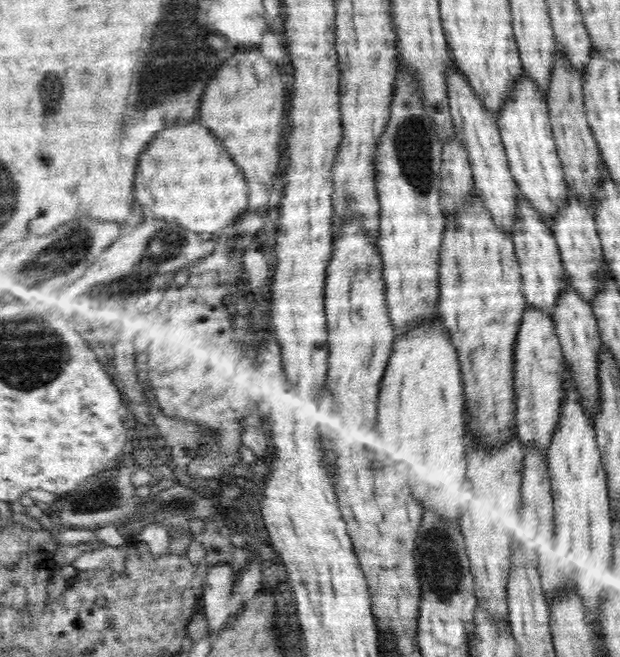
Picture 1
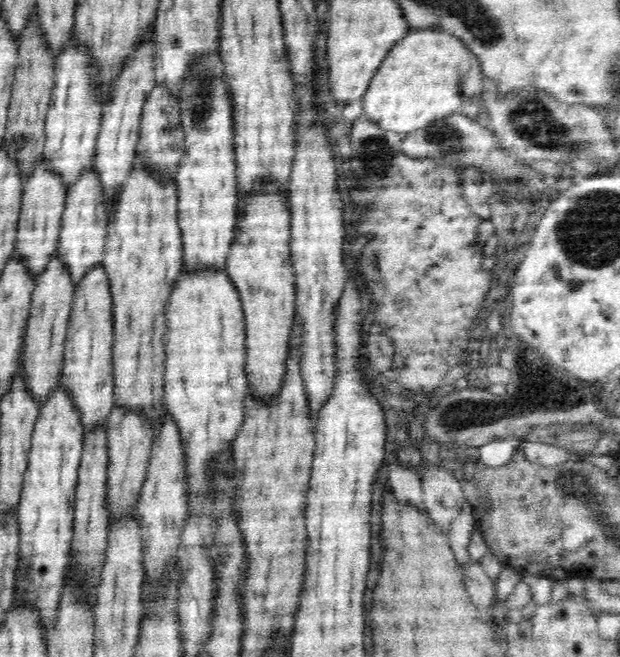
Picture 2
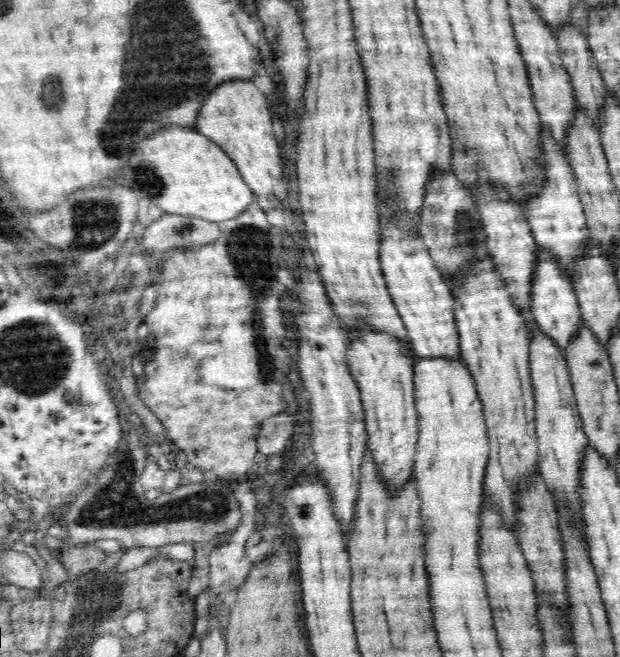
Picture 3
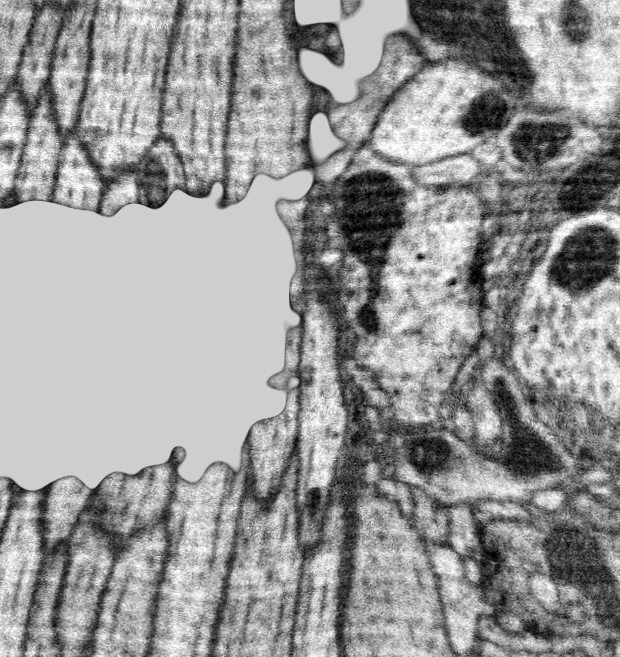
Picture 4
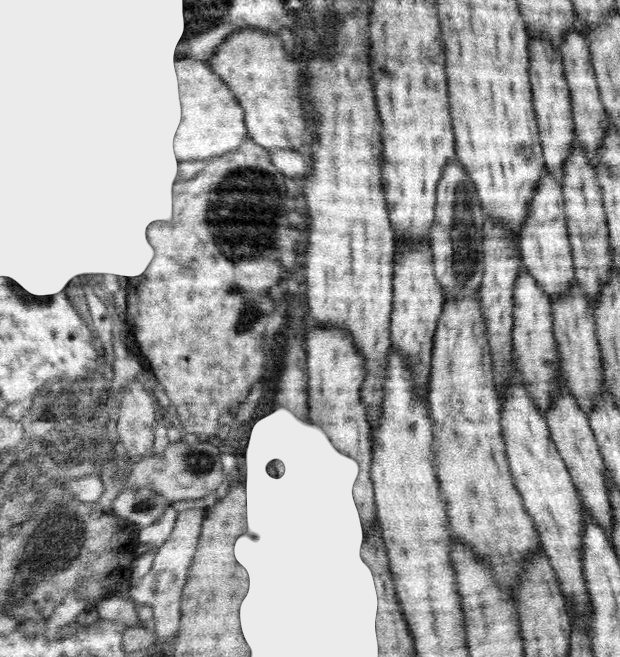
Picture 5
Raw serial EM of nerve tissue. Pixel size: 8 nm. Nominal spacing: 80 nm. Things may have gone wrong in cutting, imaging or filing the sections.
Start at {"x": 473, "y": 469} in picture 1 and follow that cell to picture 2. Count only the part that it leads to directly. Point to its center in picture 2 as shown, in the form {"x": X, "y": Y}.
{"x": 129, "y": 438}

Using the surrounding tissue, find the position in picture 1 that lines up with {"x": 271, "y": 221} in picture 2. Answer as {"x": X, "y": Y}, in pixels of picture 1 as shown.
{"x": 346, "y": 303}

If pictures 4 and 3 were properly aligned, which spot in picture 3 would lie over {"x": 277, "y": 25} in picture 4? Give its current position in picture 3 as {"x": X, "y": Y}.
{"x": 318, "y": 58}

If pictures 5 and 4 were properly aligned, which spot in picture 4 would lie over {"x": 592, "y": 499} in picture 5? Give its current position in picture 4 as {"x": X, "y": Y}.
{"x": 18, "y": 498}

